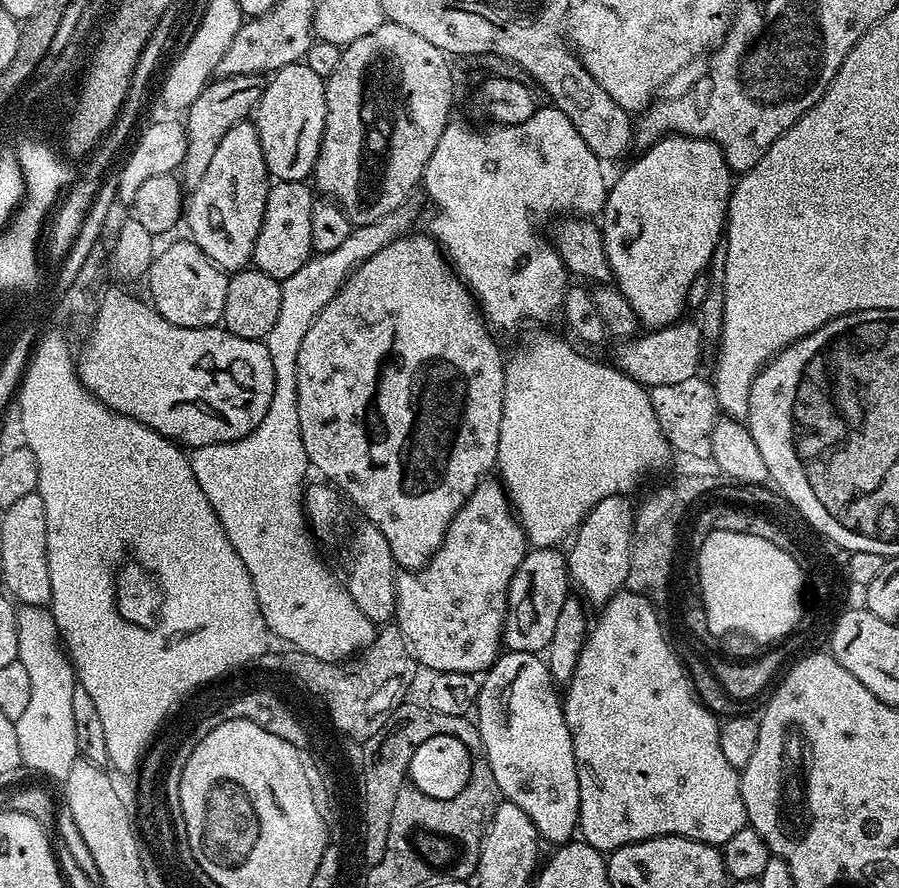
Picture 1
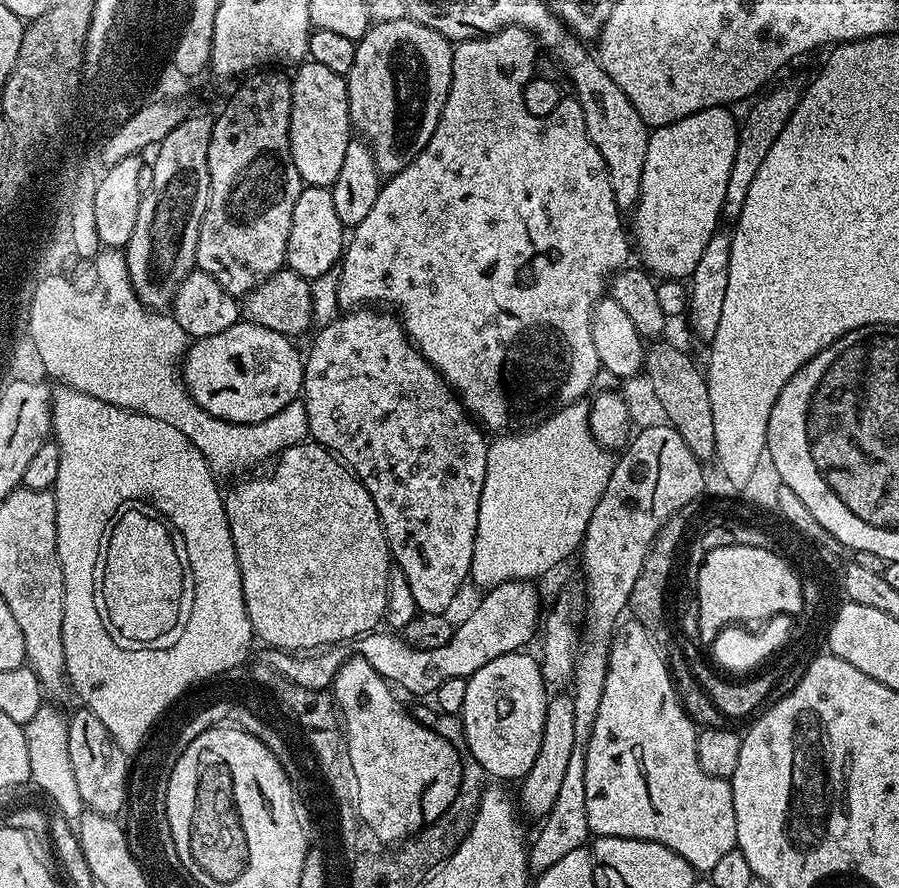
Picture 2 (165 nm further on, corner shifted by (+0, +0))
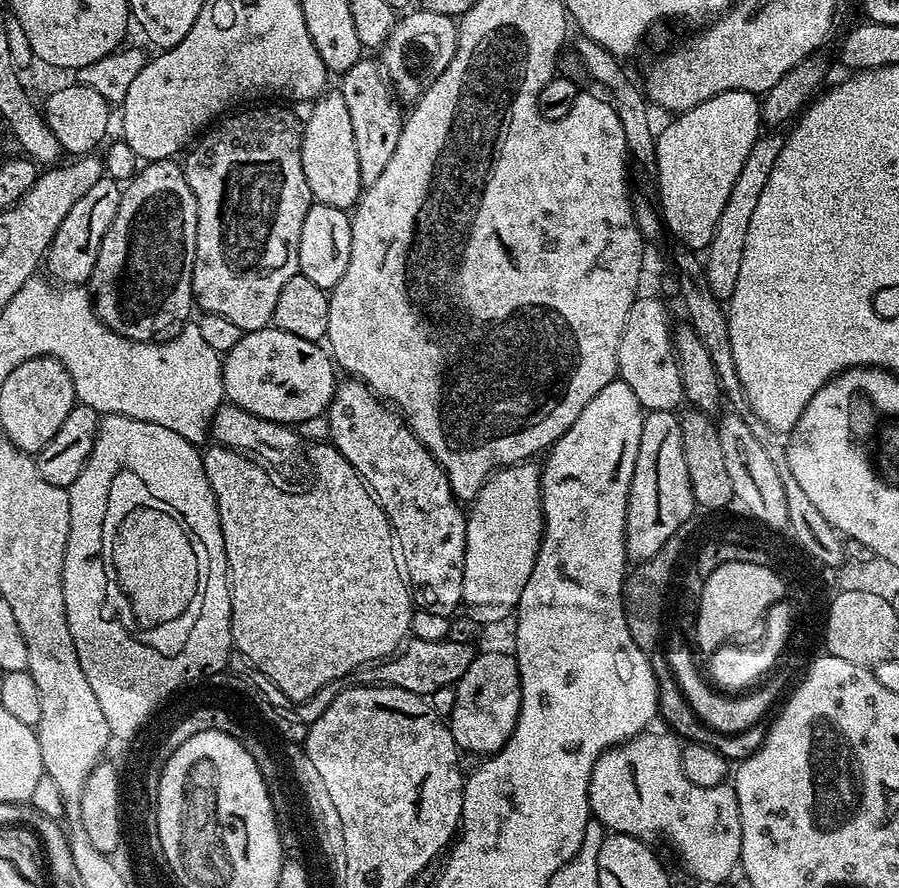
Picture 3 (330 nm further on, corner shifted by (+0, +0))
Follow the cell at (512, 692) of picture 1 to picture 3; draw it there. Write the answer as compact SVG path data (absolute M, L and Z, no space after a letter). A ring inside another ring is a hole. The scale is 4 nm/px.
M496 650L477 653L466 674L457 681L455 689L454 710L448 717L448 725L457 747L477 756L499 752L513 732L520 713L520 676L515 657Z

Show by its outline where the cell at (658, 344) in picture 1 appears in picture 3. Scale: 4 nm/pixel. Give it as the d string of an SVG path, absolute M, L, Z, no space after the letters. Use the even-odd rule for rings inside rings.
M761 134L752 144L750 154L746 154L746 162L742 162L742 174L734 182L734 190L730 190L730 198L726 198L726 206L722 206L722 214L718 214L718 222L714 226L714 238L710 238L703 257L703 271L708 288L719 302L726 302L734 294L734 285L738 282L738 270L742 267L742 250L746 246L746 230L750 230L750 218L754 218L754 206L758 206L758 197L761 196L770 174L776 168L780 153L781 137Z

